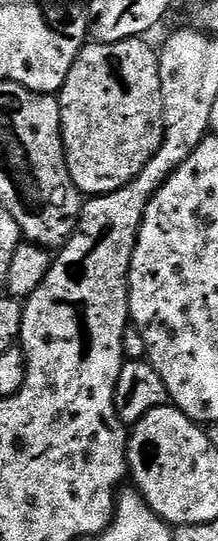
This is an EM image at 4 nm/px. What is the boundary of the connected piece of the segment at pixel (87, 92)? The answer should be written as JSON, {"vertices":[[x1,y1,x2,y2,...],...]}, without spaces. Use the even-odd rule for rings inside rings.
{"vertices":[[143,38,122,40,116,44,88,43,79,52,73,62,69,74,65,78,62,88,57,93,59,109,61,110,61,126,63,127,63,152,67,156,67,169,73,182,79,187,80,192,88,197,104,196,110,192,121,190,133,178,141,174,141,170,151,161,153,154,163,144,163,99,161,98,161,78,159,77,159,57,156,49,147,45]]}

